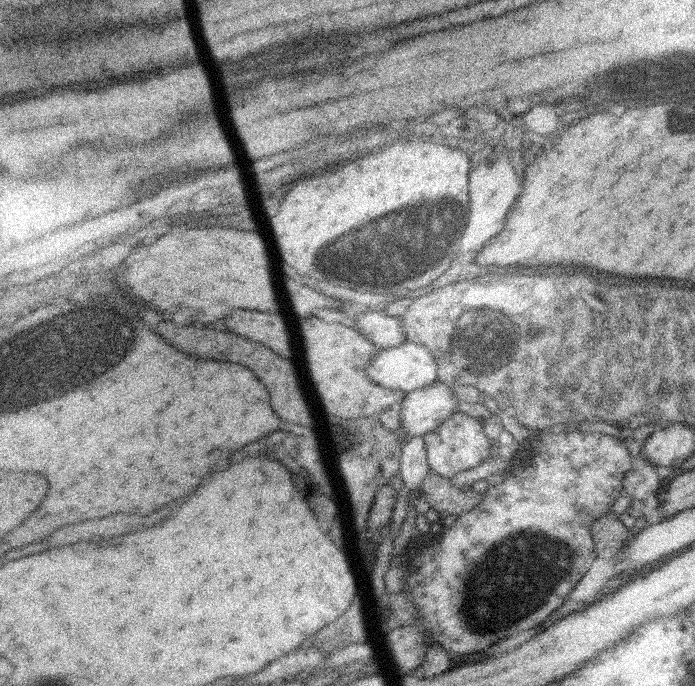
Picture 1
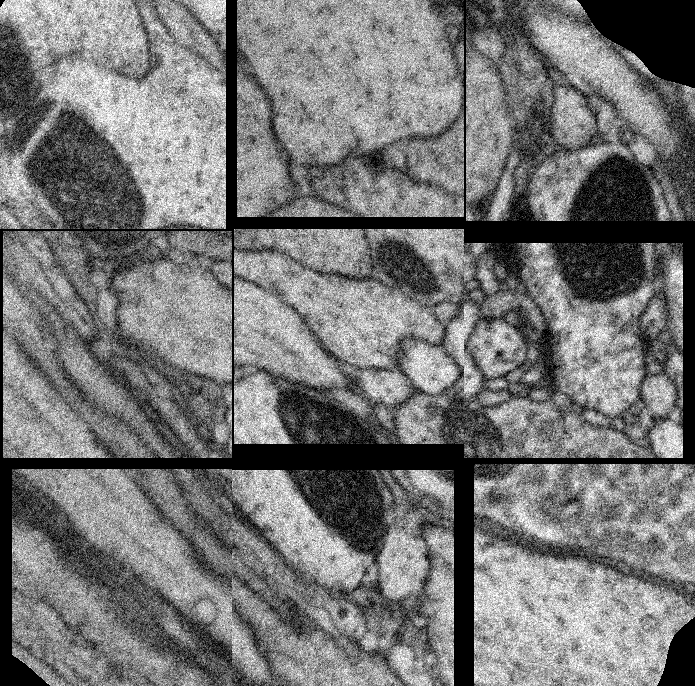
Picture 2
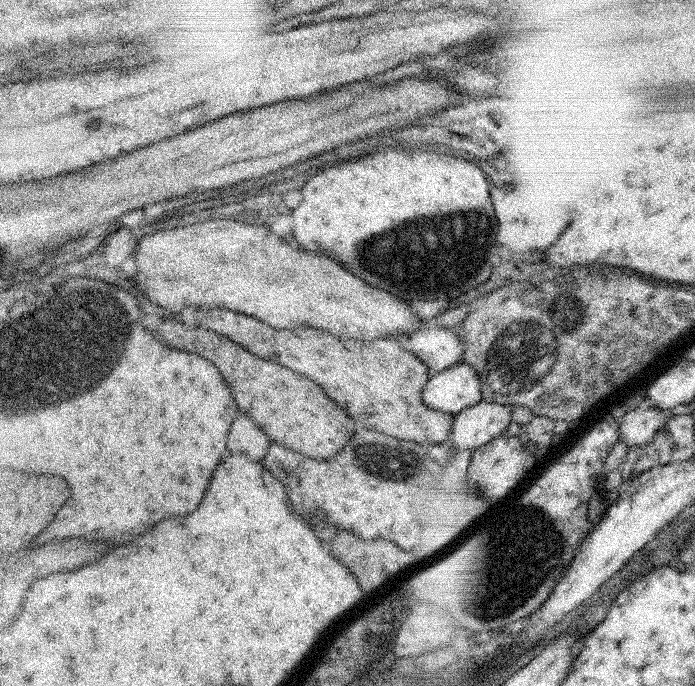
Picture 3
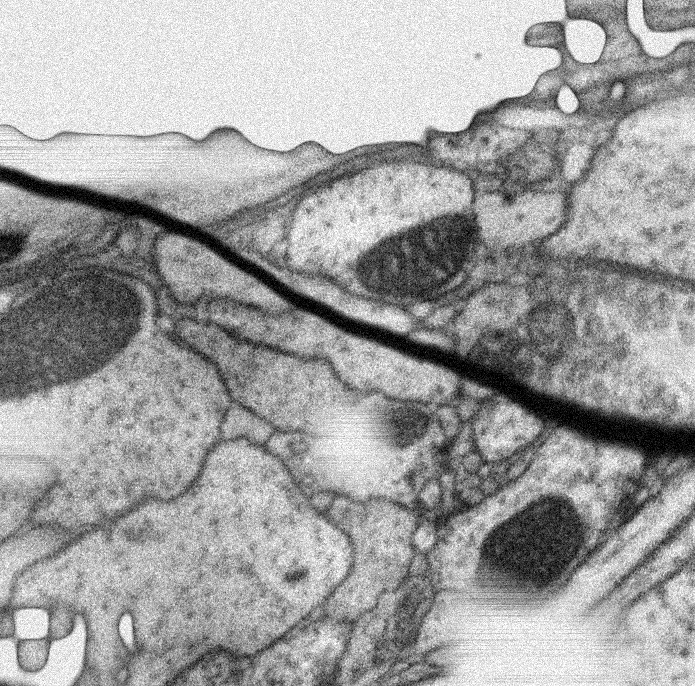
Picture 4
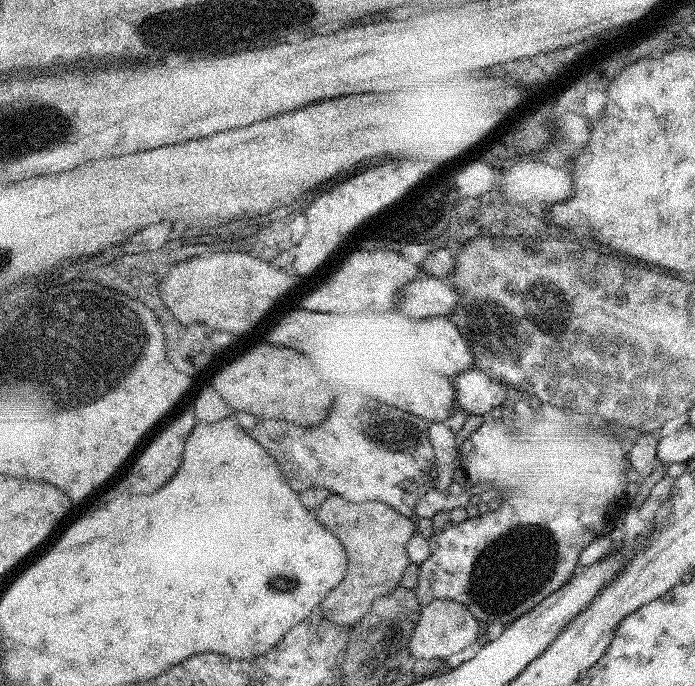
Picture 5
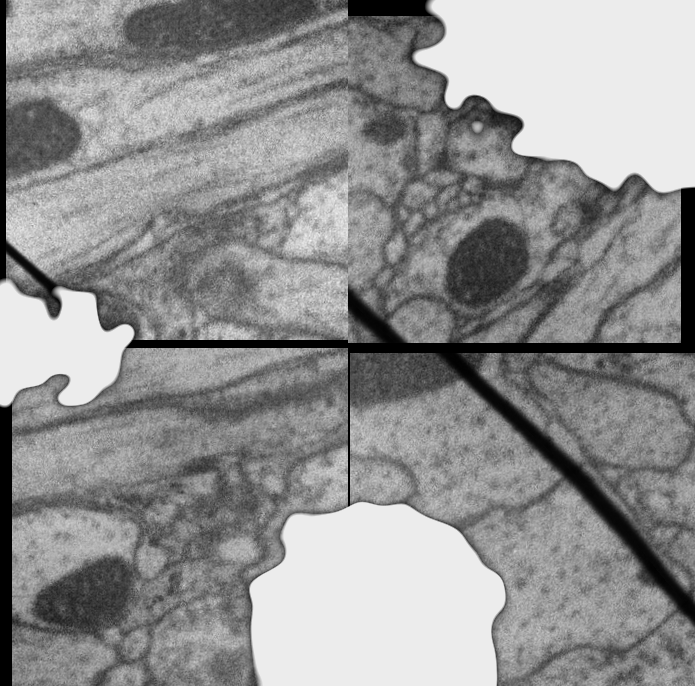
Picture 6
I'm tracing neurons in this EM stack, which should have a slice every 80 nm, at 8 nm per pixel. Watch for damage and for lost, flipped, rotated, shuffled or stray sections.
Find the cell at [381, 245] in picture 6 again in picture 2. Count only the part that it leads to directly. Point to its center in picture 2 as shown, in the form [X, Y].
[475, 167]

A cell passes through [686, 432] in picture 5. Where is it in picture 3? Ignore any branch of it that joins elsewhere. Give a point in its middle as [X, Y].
[640, 427]

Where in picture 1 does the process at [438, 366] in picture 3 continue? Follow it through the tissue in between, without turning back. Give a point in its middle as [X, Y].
[386, 331]

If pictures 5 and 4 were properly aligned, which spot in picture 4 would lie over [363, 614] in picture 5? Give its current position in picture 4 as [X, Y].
[373, 604]

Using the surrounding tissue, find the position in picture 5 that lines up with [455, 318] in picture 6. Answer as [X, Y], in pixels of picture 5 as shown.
[480, 620]

